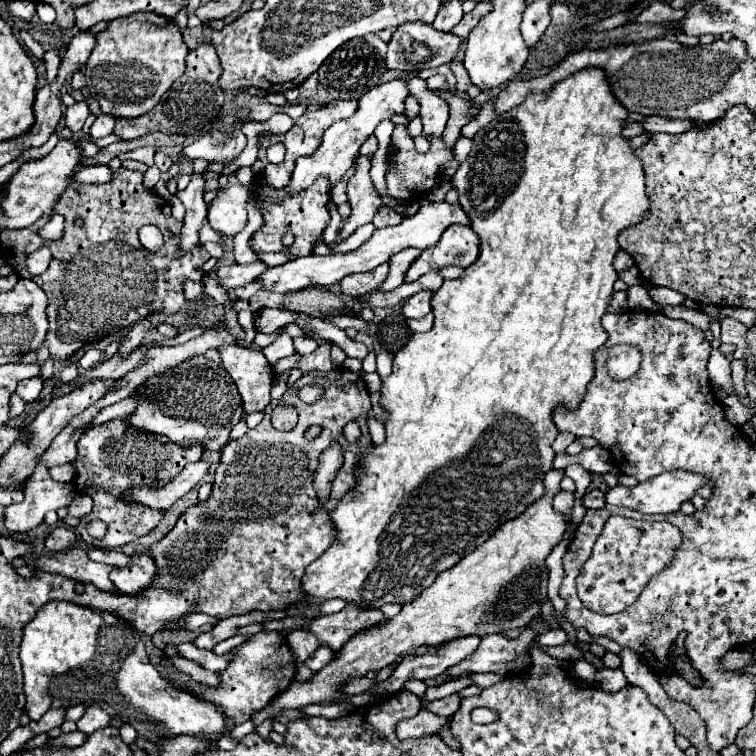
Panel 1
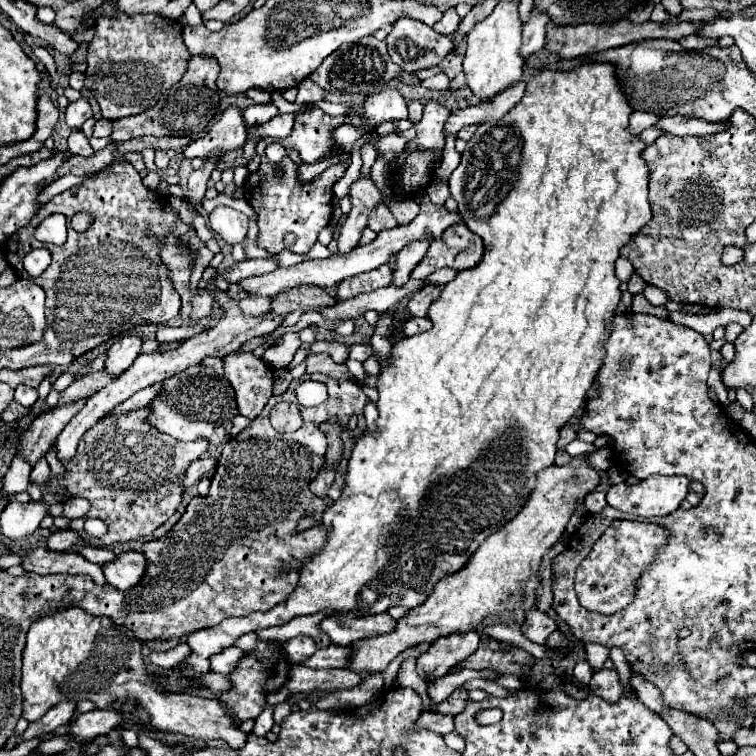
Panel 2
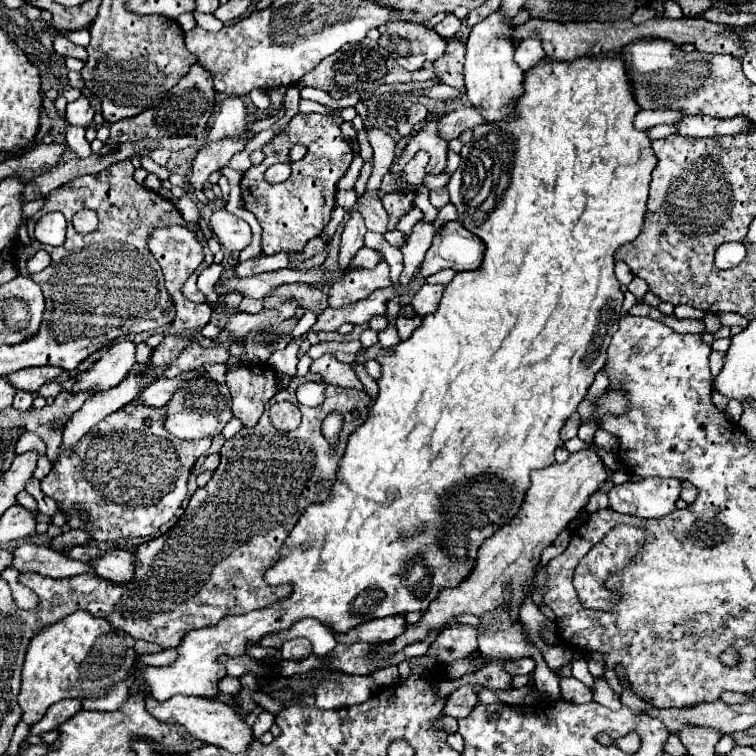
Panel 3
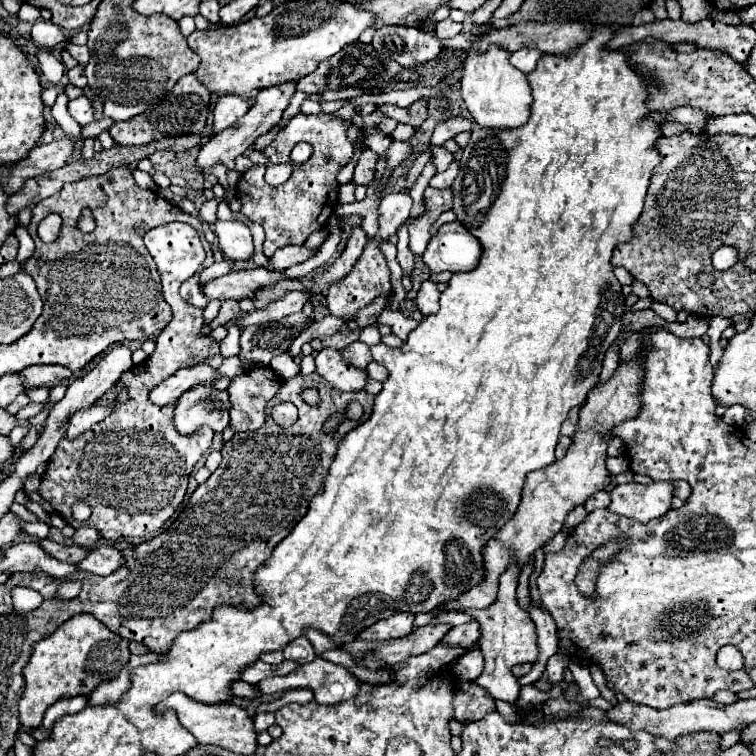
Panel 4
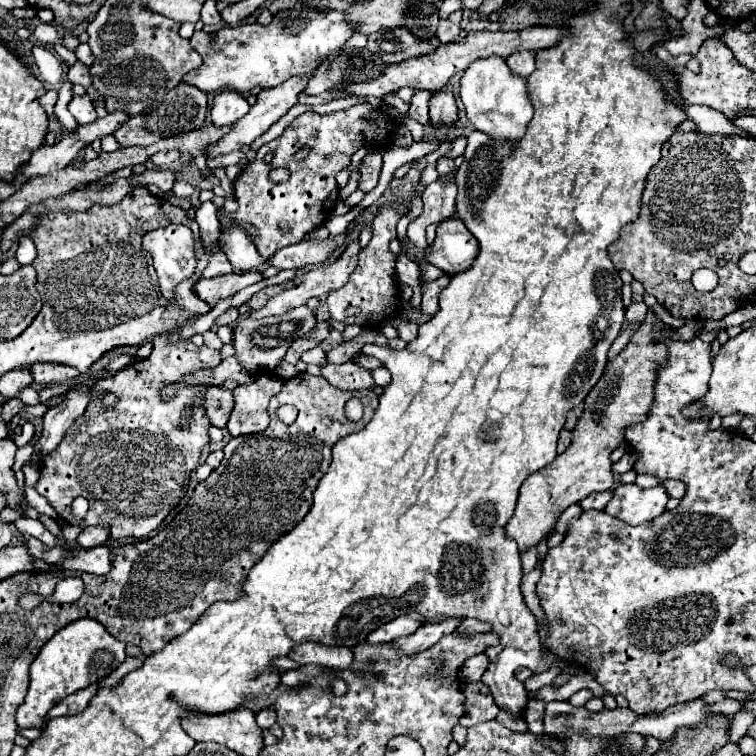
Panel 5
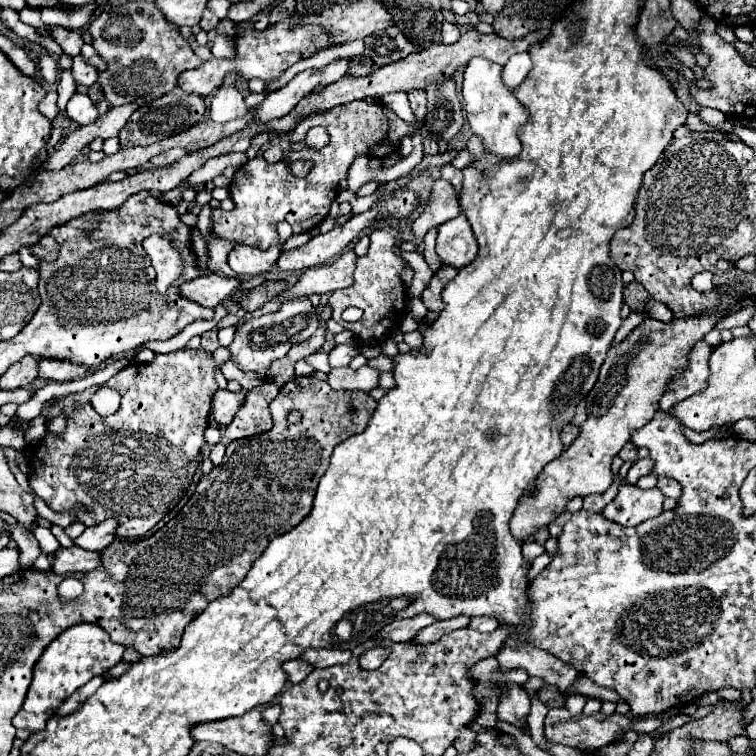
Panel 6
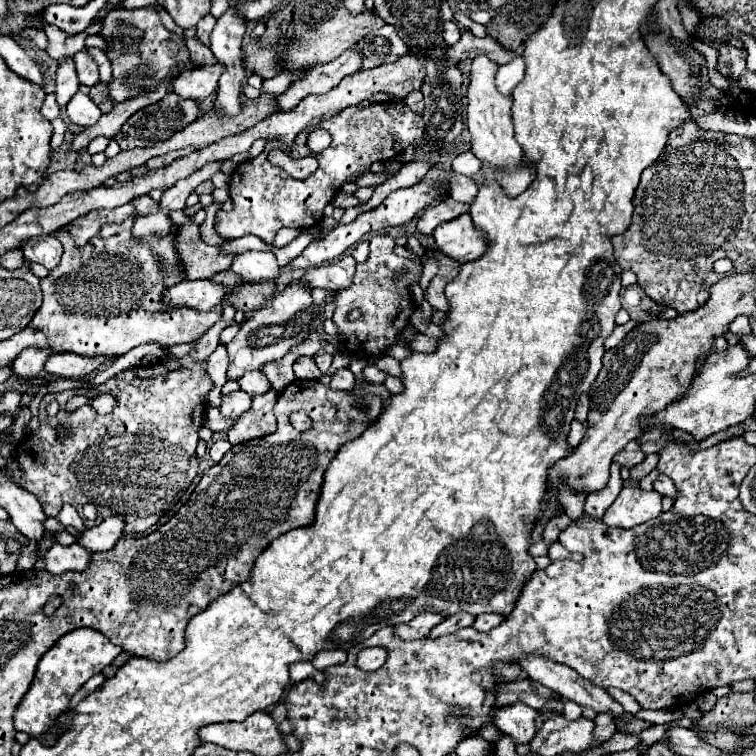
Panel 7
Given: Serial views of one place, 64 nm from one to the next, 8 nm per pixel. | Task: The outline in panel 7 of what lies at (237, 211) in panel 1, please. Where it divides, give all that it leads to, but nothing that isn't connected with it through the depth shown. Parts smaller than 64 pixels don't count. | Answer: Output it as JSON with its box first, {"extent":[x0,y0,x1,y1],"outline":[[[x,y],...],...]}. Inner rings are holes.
{"extent":[232,252,280,282],"outline":[[[242,252],[236,254],[232,270],[246,282],[270,282],[280,274],[280,266],[272,252]]]}

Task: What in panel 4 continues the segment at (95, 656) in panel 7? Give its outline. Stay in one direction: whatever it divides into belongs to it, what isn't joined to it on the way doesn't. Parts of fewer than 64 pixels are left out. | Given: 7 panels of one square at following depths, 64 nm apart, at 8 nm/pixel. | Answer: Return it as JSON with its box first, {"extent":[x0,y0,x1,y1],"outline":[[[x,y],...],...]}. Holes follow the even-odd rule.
{"extent":[18,614,128,728],"outline":[[[92,614],[72,616],[72,620],[64,622],[54,634],[42,638],[34,646],[30,662],[24,668],[26,688],[18,702],[20,724],[24,728],[38,728],[50,704],[76,694],[94,692],[100,682],[114,678],[120,668],[128,664],[128,658],[128,642],[112,634],[104,624],[100,624],[100,620],[96,620]]]}

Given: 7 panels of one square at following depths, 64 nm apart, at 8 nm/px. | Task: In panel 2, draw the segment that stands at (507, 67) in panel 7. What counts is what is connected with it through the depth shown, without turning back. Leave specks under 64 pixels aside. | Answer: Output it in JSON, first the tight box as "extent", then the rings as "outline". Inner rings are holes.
{"extent":[520,8,550,58],"outline":[[[536,8],[532,10],[532,16],[530,16],[530,22],[524,24],[524,32],[522,32],[522,46],[520,46],[520,56],[530,58],[532,54],[536,54],[538,50],[542,50],[544,46],[544,28],[546,28],[546,22],[550,18],[542,12],[538,12]]]}

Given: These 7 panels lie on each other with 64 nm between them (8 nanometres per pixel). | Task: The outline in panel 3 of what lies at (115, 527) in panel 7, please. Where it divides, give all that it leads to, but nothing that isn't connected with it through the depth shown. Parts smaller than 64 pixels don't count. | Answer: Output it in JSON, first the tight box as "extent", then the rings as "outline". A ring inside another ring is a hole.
{"extent":[50,530,92,550],"outline":[[[70,530],[70,532],[64,532],[64,534],[56,536],[50,546],[52,546],[54,550],[62,550],[62,548],[72,548],[72,546],[90,544],[90,540],[92,540],[90,532],[86,532],[86,530]]]}

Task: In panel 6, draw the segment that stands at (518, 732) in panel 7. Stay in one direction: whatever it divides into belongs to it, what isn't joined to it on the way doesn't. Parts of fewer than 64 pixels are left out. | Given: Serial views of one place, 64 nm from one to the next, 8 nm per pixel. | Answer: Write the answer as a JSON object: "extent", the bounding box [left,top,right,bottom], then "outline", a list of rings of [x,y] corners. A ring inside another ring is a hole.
{"extent":[498,684,530,730],"outline":[[[506,684],[504,698],[498,704],[498,720],[508,722],[520,730],[528,730],[528,714],[530,714],[530,700],[528,694],[518,684]]]}

